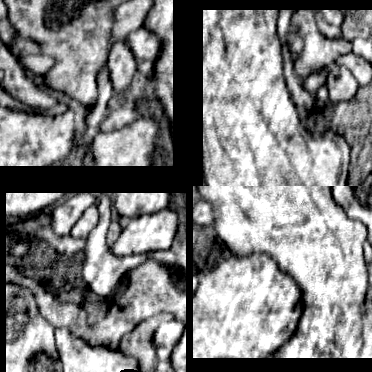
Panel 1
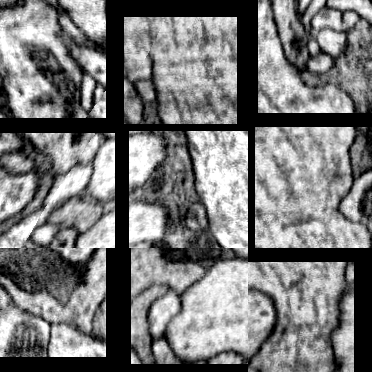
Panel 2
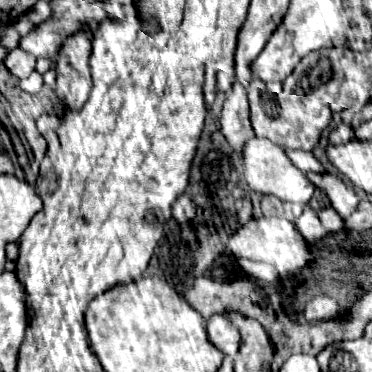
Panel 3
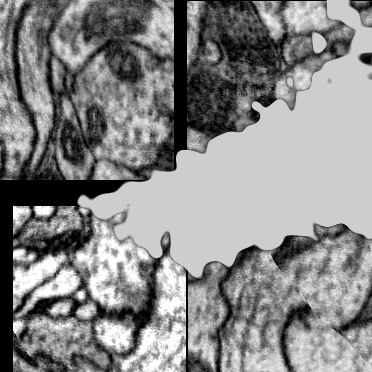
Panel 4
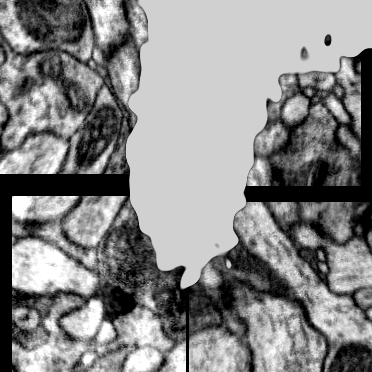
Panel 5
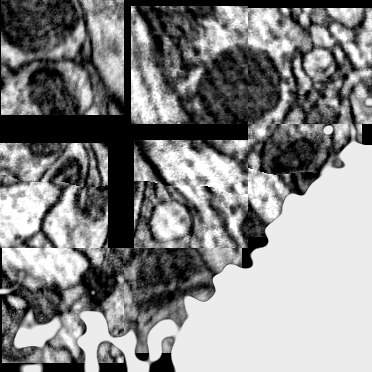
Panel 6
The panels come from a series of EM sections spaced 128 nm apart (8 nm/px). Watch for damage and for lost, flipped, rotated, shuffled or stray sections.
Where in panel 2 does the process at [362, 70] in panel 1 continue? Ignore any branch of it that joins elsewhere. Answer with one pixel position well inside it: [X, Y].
[328, 18]

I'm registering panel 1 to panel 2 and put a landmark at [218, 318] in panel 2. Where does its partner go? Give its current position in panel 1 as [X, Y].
[208, 333]

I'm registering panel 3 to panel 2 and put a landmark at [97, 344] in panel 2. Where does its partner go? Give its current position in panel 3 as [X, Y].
[258, 362]

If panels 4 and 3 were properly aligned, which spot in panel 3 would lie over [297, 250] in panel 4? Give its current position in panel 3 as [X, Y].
[87, 223]

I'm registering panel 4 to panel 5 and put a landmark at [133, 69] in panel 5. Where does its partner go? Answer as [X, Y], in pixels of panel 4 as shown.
[26, 83]

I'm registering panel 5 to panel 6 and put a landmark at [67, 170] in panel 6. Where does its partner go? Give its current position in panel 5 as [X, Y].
[95, 127]

